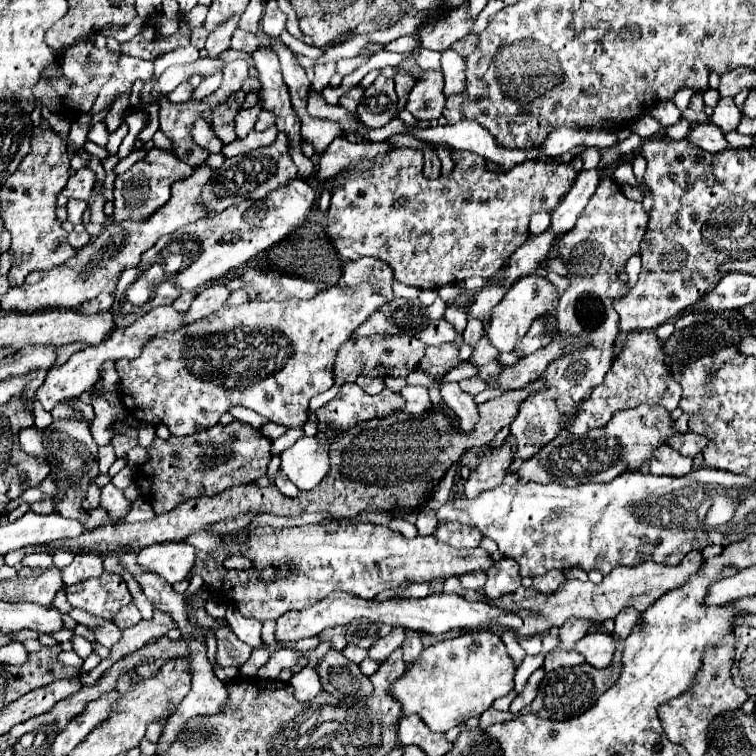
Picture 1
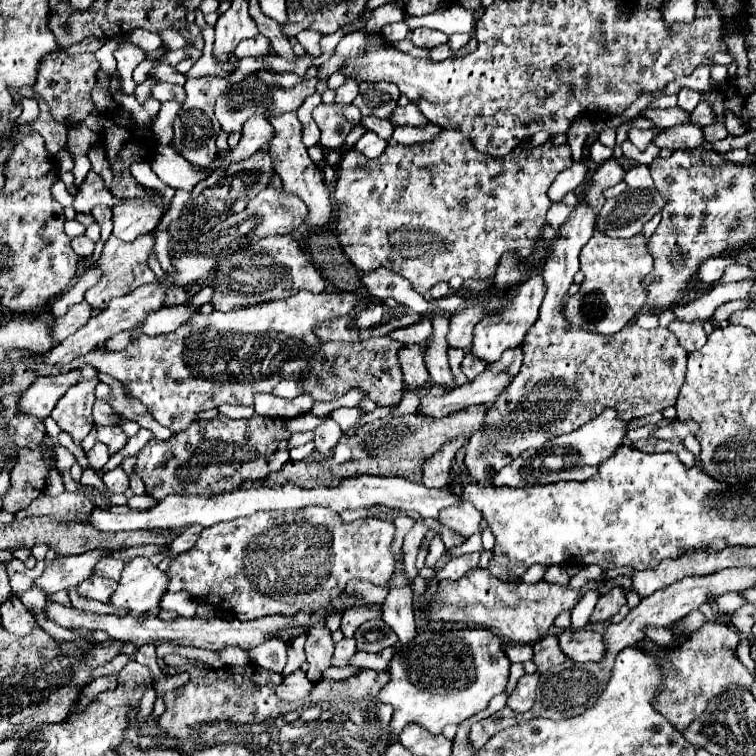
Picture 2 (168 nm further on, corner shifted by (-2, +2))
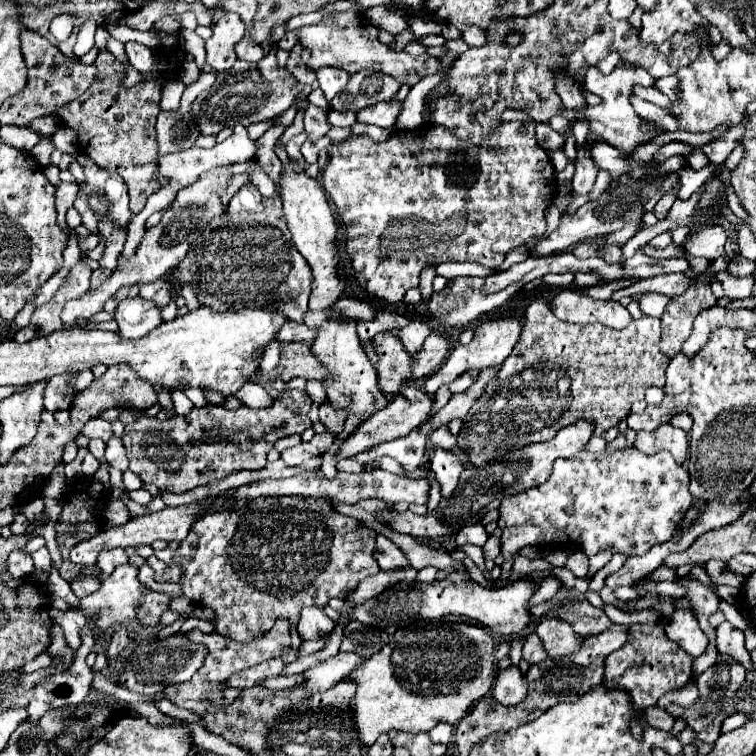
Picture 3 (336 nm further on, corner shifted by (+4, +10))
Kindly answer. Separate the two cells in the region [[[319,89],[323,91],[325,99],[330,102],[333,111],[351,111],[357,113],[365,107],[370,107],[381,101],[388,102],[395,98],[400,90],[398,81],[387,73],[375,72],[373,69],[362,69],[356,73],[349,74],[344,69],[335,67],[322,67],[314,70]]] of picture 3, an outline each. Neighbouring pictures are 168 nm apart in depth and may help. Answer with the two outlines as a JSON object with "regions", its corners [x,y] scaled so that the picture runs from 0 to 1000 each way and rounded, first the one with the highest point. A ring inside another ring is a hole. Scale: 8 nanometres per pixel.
{"regions":[[[[426,89],[415,93],[418,98],[418,107],[421,107],[422,118],[427,120],[430,131],[434,135],[447,123],[452,122],[458,110],[463,106],[464,98],[455,91],[446,91],[443,89]]],[[[479,91],[464,98],[452,122],[435,134],[438,146],[472,149],[504,134],[517,134],[529,119],[529,114],[526,107],[512,97]]]]}

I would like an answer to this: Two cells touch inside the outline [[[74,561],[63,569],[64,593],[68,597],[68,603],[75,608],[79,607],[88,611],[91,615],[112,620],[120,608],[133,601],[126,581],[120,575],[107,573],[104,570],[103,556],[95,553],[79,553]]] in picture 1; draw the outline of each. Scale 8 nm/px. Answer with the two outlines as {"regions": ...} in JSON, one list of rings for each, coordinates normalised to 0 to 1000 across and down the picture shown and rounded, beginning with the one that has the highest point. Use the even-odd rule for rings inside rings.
{"regions":[[[[104,731],[98,742],[83,753],[86,775],[98,774],[112,766],[128,765],[138,759],[136,735],[126,731]]],[[[142,757],[132,763],[86,775],[85,784],[97,804],[104,803],[143,820],[176,795],[167,769],[159,761]]]]}

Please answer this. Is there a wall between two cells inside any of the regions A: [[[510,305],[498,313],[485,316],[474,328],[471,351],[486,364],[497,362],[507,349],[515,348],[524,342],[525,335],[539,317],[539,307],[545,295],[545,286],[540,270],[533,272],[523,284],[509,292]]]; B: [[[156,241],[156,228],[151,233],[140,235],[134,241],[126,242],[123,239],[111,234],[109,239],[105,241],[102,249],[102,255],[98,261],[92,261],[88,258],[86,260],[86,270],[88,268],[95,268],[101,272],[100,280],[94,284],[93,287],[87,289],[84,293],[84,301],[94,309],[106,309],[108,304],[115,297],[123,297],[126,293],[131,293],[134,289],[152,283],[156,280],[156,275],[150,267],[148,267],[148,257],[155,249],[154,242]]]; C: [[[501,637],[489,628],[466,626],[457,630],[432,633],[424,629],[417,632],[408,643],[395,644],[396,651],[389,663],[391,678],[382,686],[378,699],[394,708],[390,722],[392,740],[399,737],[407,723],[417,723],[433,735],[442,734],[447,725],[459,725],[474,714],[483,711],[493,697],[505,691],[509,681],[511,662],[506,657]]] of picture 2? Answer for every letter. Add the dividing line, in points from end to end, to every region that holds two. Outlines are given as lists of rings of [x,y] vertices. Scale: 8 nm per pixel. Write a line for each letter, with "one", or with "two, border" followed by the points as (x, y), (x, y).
A: one
B: one
C: one

